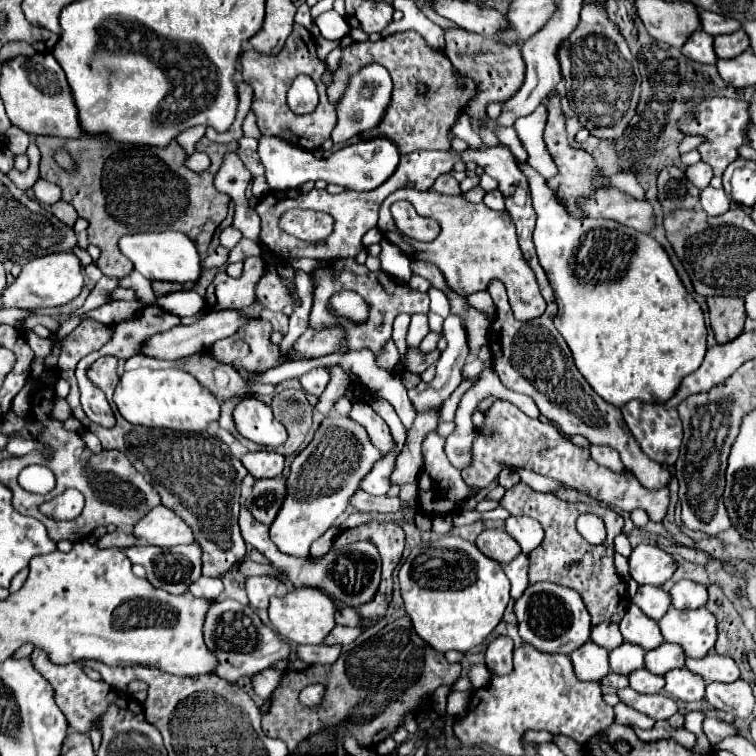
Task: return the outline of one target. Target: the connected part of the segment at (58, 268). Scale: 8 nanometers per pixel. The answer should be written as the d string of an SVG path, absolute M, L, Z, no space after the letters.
M63 252L63 254L49 254L31 260L23 266L21 274L15 278L15 282L3 292L3 308L51 308L51 306L65 306L73 302L83 288L83 274L81 274L81 262L75 254Z

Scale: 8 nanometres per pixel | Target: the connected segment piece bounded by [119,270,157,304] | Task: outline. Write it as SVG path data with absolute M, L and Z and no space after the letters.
M133 270L129 276L119 280L119 286L133 290L141 304L155 304L155 300L157 300L151 290L151 282L147 282L147 278L143 278L141 274L137 274L137 270Z

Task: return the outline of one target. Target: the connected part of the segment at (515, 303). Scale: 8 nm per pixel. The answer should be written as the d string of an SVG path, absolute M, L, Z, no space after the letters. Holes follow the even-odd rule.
M401 188L401 190L395 190L393 194L389 194L389 198L385 198L385 202L379 208L379 214L381 214L381 220L379 220L377 228L381 230L381 234L389 242L399 246L403 254L407 254L407 256L411 254L411 258L415 258L415 260L435 264L443 272L445 282L449 284L449 288L453 292L467 296L473 292L487 290L491 280L499 280L507 288L509 304L513 308L513 314L517 316L517 320L523 320L523 322L533 320L545 312L545 300L539 292L533 270L529 268L529 264L525 262L525 258L519 250L515 226L507 212L495 212L495 210L487 208L485 204L467 202L463 194L443 196L433 190L417 192L413 188ZM405 198L409 202L413 202L415 210L421 216L433 218L439 222L441 232L433 242L427 242L427 244L417 242L417 240L405 236L403 232L399 232L399 228L393 224L393 216L389 216L389 208L393 202L405 200Z

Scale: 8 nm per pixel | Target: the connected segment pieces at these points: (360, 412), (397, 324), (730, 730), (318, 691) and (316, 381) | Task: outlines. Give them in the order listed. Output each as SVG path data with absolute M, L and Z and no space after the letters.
M365 402L353 404L349 416L353 420L357 420L369 432L371 442L381 450L381 454L387 454L393 448L393 438L391 438L387 422L369 404L365 404Z
M399 314L393 322L393 340L399 348L399 354L403 354L407 350L407 344L405 344L405 332L407 332L407 326L409 326L409 314Z
M713 716L705 718L703 730L705 730L705 736L709 738L711 744L717 744L727 736L737 736L739 734L739 730L735 728L733 722L725 722L725 720L719 720L719 718L713 718Z
M309 684L305 690L301 690L299 702L303 706L313 708L313 706L321 706L321 698L323 696L325 696L325 686L321 686L321 684Z
M313 370L313 372L303 374L299 380L301 380L301 386L307 394L313 394L319 398L327 386L327 378L329 378L329 374L321 374L321 370Z

